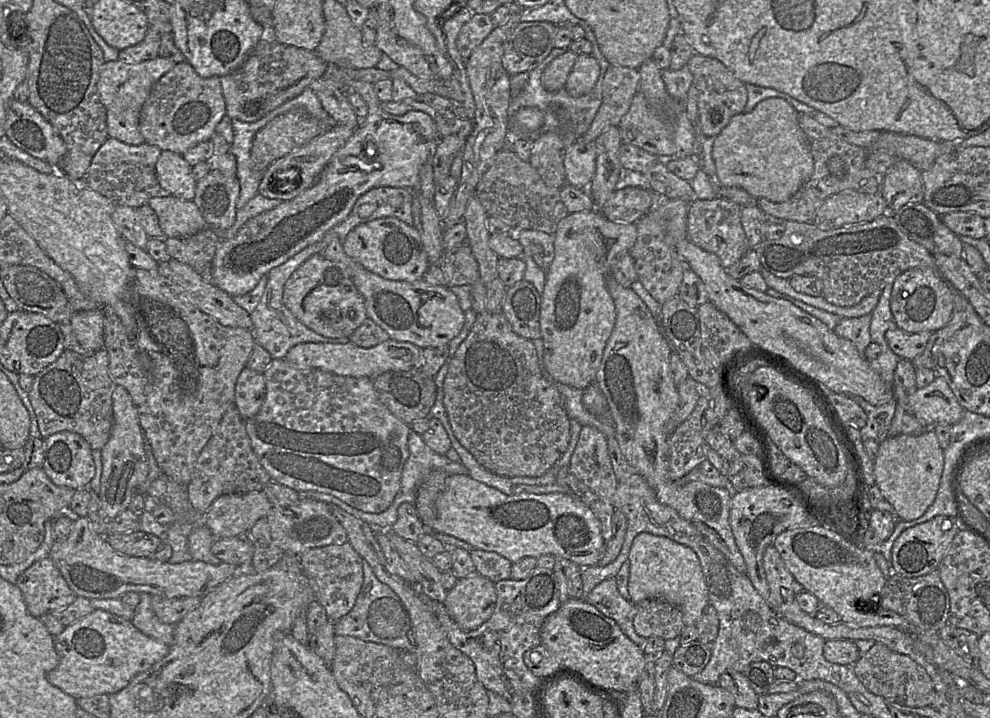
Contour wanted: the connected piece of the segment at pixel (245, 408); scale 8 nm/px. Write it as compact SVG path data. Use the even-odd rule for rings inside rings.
M245 366L240 372L235 384L234 405L241 417L247 420L258 413L265 398L265 379Z

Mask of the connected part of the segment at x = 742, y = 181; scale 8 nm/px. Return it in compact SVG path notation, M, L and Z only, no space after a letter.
M779 97L764 99L751 112L733 116L713 144L718 183L742 188L756 199L780 203L791 198L814 171L809 141L798 117L798 111Z

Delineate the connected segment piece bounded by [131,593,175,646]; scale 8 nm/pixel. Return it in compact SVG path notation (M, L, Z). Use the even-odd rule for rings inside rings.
M139 593L140 602L134 609L133 625L143 634L169 646L174 641L175 625L161 622L152 609L151 596L148 593Z

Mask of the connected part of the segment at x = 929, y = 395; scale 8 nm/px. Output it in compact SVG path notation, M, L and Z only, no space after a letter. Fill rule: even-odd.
M939 376L929 385L916 389L909 395L908 402L910 413L927 427L940 422L953 425L961 420L965 412L946 381Z

